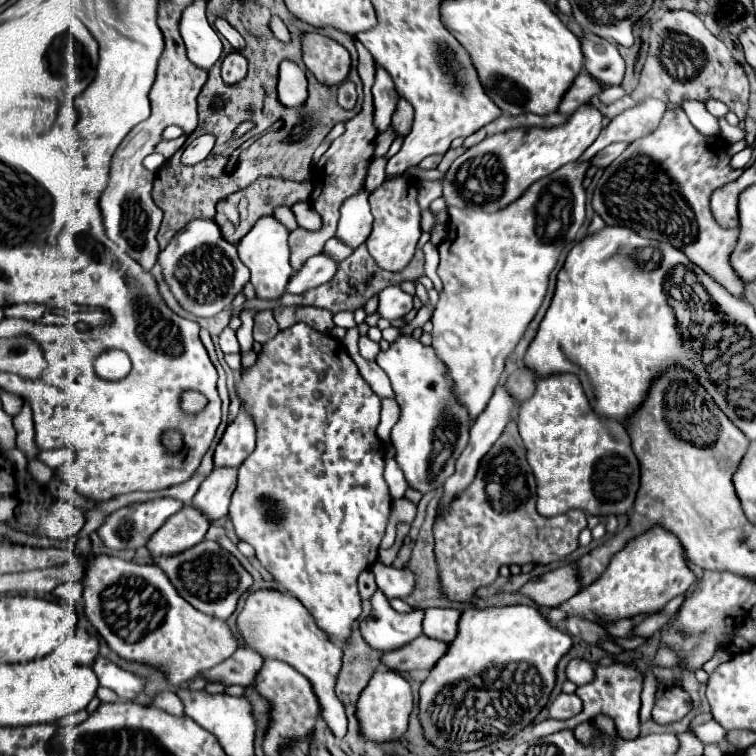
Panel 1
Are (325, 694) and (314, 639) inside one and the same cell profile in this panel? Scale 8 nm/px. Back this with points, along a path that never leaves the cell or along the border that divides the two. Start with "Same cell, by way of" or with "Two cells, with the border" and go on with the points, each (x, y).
Same cell, by way of (317, 667)

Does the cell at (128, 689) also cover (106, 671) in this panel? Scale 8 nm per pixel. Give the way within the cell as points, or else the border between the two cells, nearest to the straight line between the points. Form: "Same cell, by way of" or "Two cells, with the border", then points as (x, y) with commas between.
Same cell, by way of (119, 680)

